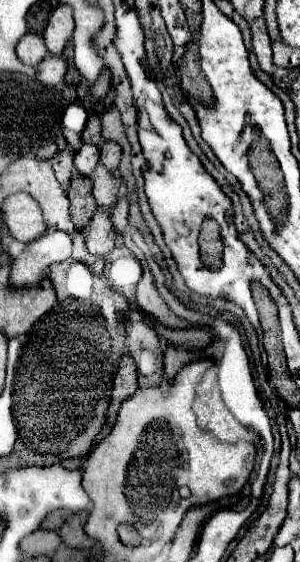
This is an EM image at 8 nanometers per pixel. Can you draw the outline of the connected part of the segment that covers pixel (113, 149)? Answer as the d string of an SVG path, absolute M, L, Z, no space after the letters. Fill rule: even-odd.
M104 141L100 147L100 165L104 165L108 171L116 171L118 163L120 163L120 145Z

